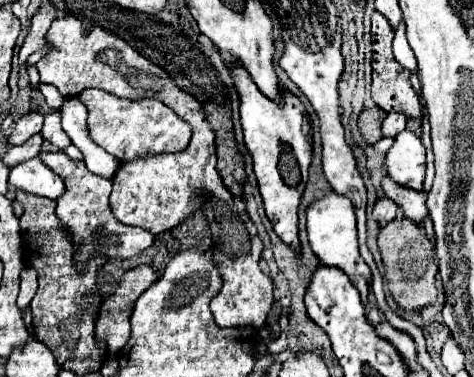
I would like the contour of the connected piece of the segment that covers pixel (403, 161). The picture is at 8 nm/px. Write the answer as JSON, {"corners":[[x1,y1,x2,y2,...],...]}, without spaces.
{"corners":[[402,131,394,137,394,145,384,159,386,175,408,189,422,189,426,173,426,153,422,141,412,131]]}

